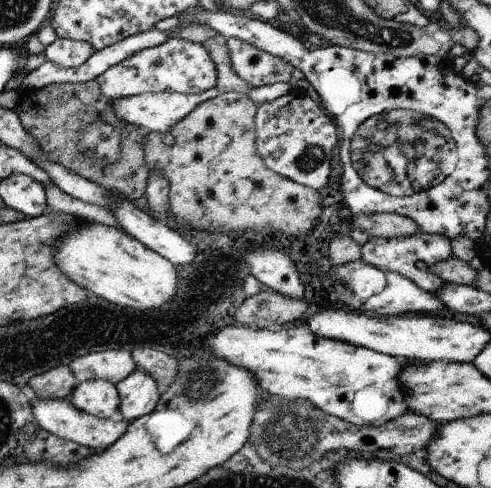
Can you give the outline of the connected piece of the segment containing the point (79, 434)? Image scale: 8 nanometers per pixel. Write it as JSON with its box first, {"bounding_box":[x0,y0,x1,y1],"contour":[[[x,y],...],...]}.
{"bounding_box":[30,393,129,451],"contour":[[[30,393],[30,405],[34,409],[34,419],[38,419],[39,427],[49,434],[54,434],[76,446],[84,445],[95,451],[105,450],[126,433],[129,426],[126,420],[112,417],[100,419],[94,415],[76,409],[68,399],[40,399],[38,395]]]}

